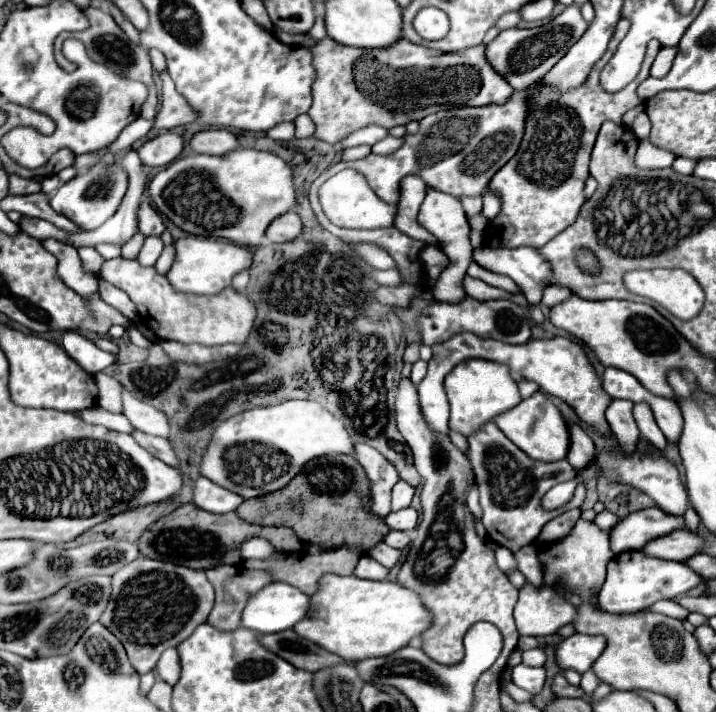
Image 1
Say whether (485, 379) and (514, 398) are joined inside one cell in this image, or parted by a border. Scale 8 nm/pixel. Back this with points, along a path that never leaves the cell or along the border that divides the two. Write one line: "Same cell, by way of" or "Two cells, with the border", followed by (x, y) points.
Same cell, by way of (500, 392)

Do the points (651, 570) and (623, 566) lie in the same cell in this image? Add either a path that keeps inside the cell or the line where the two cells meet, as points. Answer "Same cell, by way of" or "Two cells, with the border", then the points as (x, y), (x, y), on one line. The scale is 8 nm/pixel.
Same cell, by way of (637, 573)

